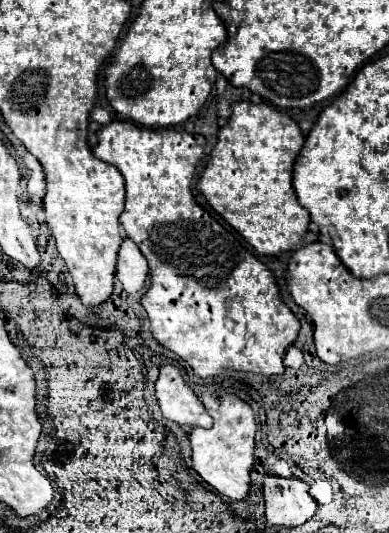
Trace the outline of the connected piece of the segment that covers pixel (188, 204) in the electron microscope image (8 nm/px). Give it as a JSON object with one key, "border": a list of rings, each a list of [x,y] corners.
{"border":[[[114,120],[98,130],[98,142],[92,152],[102,162],[116,166],[126,180],[126,206],[120,222],[150,266],[150,288],[140,302],[148,312],[152,336],[188,362],[200,378],[218,376],[222,370],[244,370],[264,376],[282,374],[282,358],[300,332],[300,320],[282,300],[274,274],[196,202],[192,182],[198,162],[204,158],[204,146],[206,138],[200,134],[176,132],[174,128],[154,130]]]}

